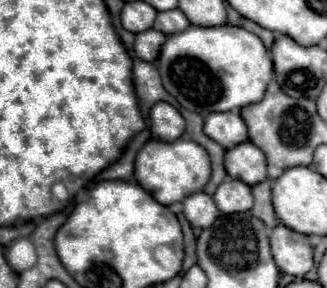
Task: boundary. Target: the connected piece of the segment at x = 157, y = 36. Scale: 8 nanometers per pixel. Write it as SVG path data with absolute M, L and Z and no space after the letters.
M153 28L147 32L139 32L135 36L135 54L145 62L153 62L159 56L159 48L163 46L163 42L163 32L155 32Z

